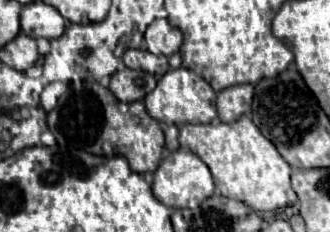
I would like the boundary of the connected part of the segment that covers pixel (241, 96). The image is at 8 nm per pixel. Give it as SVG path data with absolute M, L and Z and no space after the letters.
M240 84L240 86L232 86L232 88L218 92L218 100L216 100L218 118L222 122L238 120L246 112L250 112L252 98L254 98L254 86L252 84Z

